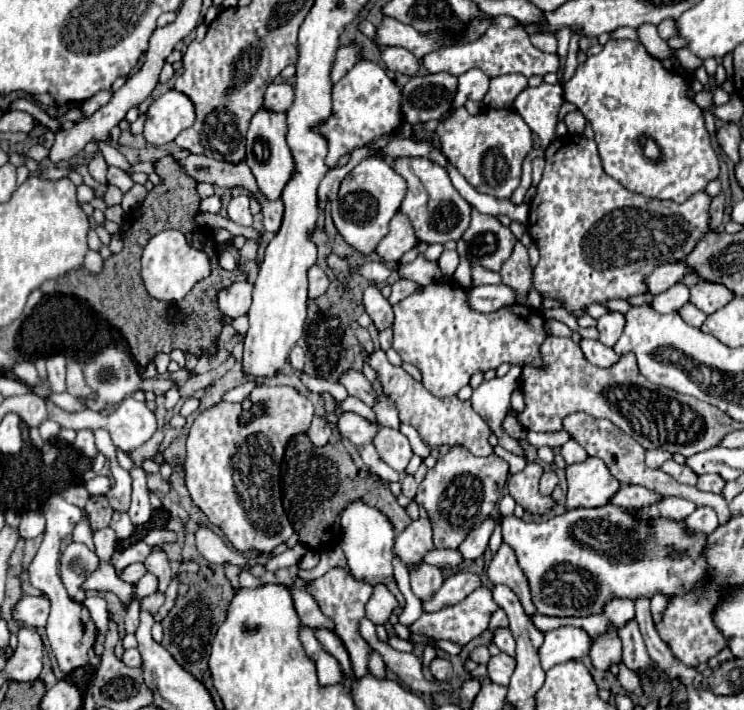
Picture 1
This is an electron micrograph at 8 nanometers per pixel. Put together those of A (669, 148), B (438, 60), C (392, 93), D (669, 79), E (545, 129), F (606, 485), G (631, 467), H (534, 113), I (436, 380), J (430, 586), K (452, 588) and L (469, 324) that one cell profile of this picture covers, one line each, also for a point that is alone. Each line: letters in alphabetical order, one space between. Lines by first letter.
A D
B
C
E H
F
G
I L
J
K

